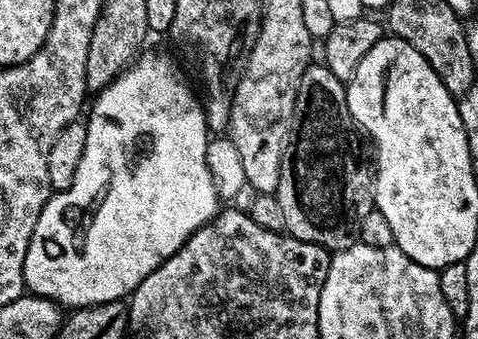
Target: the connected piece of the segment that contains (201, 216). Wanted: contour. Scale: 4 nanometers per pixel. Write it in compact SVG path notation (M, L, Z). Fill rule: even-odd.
M141 53L140 57L128 69L119 74L106 89L95 95L96 103L86 114L86 152L82 152L82 160L78 163L78 172L74 172L74 184L65 190L57 190L49 197L38 216L38 224L34 224L34 232L30 236L30 248L24 261L24 285L37 298L49 298L51 302L64 308L79 308L81 306L97 306L103 302L118 302L127 299L154 268L158 268L198 228L202 228L218 213L216 206L216 182L212 179L212 170L208 167L208 138L210 131L204 115L204 103L192 91L192 86L184 82L184 74L180 66L172 58L164 54Z

